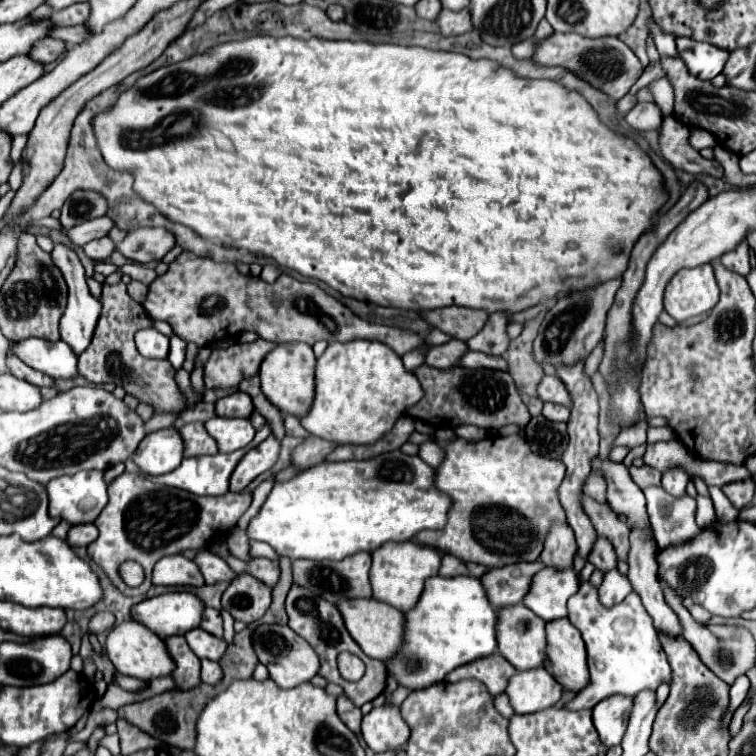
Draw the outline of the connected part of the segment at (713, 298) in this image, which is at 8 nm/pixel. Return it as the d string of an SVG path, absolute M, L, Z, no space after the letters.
M712 264L680 270L666 286L664 310L676 322L682 322L686 318L710 312L718 302L718 294L720 290Z

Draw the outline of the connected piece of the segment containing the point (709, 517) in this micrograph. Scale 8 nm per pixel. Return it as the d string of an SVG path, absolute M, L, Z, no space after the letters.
M698 496L696 502L698 502L698 508L696 508L696 522L698 522L700 528L706 528L706 526L710 526L710 522L716 520L712 500L710 500L710 498L702 498L702 496Z

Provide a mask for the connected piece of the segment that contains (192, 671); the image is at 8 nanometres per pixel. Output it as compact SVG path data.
M170 636L166 640L168 652L176 662L176 670L172 676L178 682L180 690L190 690L200 684L200 660L198 656L190 650L188 642L184 636Z

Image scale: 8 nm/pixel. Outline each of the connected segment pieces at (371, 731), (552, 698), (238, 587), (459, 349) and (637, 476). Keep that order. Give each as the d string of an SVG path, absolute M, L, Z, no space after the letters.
M378 706L372 708L362 718L362 738L374 752L386 752L400 748L410 736L410 728L400 716L396 706Z
M544 670L516 672L506 686L510 706L516 714L530 714L554 706L562 696L562 686Z
M240 574L222 594L222 608L228 610L234 620L252 624L254 620L260 620L268 610L272 600L270 594L270 586L248 574Z
M450 340L446 344L430 348L428 354L426 354L426 364L434 366L434 368L440 368L440 370L450 370L450 368L454 368L454 366L460 364L460 358L466 352L468 352L466 342Z
M628 468L632 480L644 490L648 486L660 486L660 478L662 474L658 470L652 470L652 468Z

